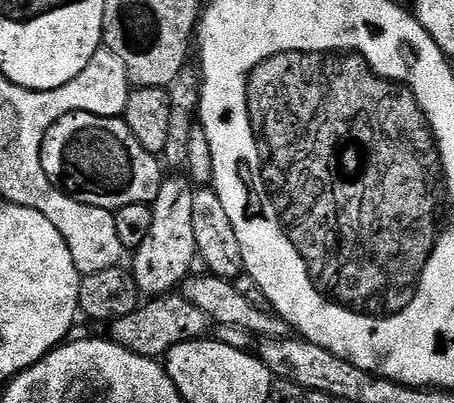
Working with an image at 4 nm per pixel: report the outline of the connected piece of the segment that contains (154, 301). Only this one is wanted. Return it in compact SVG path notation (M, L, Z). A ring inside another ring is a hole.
M163 294L147 299L132 314L124 314L124 318L113 321L109 325L109 339L114 343L132 350L132 354L162 358L174 346L189 340L203 339L211 331L212 321L204 314L204 310L192 306L180 294Z

